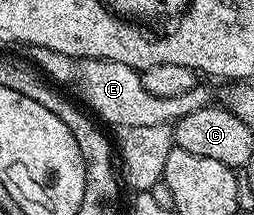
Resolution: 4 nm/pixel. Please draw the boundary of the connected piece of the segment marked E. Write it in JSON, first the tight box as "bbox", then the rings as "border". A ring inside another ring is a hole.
{"bbox":[77,57,213,131],"border":[[[84,57],[77,65],[77,81],[78,84],[83,84],[83,93],[91,104],[90,112],[100,122],[108,121],[111,125],[120,125],[120,130],[123,131],[133,127],[171,125],[185,115],[189,115],[189,111],[197,111],[212,104],[213,97],[203,83],[196,83],[193,91],[188,91],[177,99],[160,99],[158,95],[149,95],[149,91],[145,91],[145,85],[141,83],[139,75],[140,70],[125,67],[125,63],[117,63],[109,59]]]}

